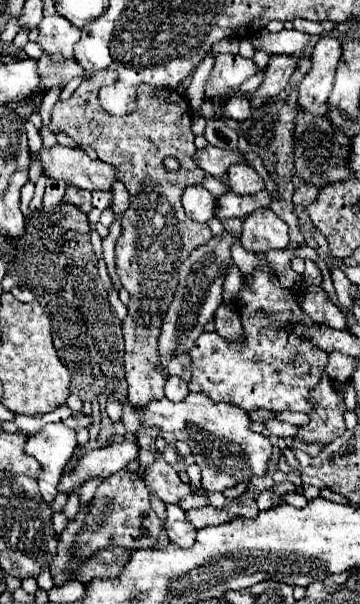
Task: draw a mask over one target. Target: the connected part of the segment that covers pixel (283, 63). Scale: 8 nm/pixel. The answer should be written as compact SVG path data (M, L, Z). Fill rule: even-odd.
M273 55L267 63L267 71L265 71L265 79L263 83L257 87L257 91L249 97L249 103L251 107L259 107L263 105L267 99L279 95L287 83L289 83L289 77L293 75L297 67L297 61L289 55Z

